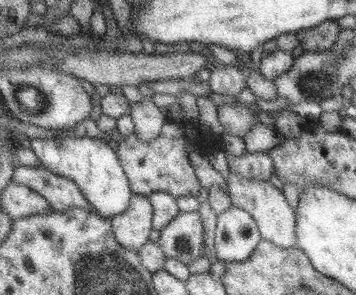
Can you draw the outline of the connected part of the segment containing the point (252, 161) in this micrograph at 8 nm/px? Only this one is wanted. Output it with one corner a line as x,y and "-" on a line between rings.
266,152
227,157
229,170
248,179
265,180
274,174
274,161

